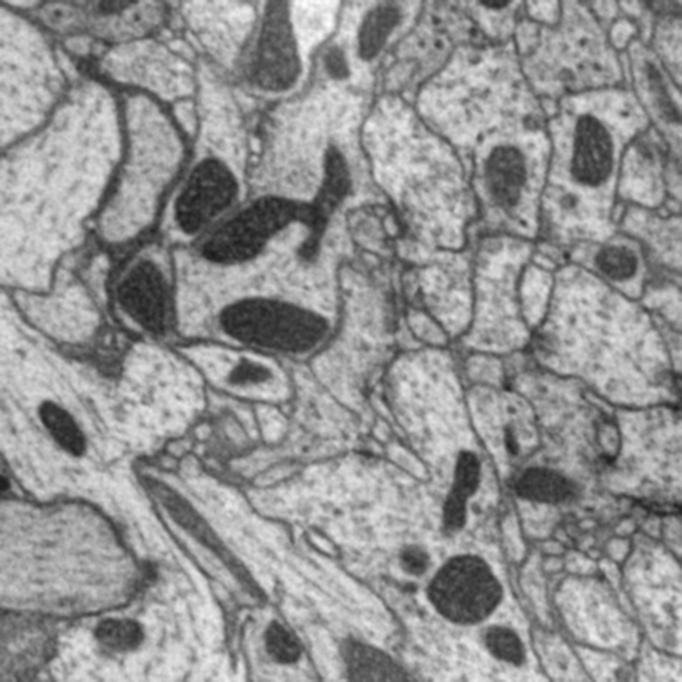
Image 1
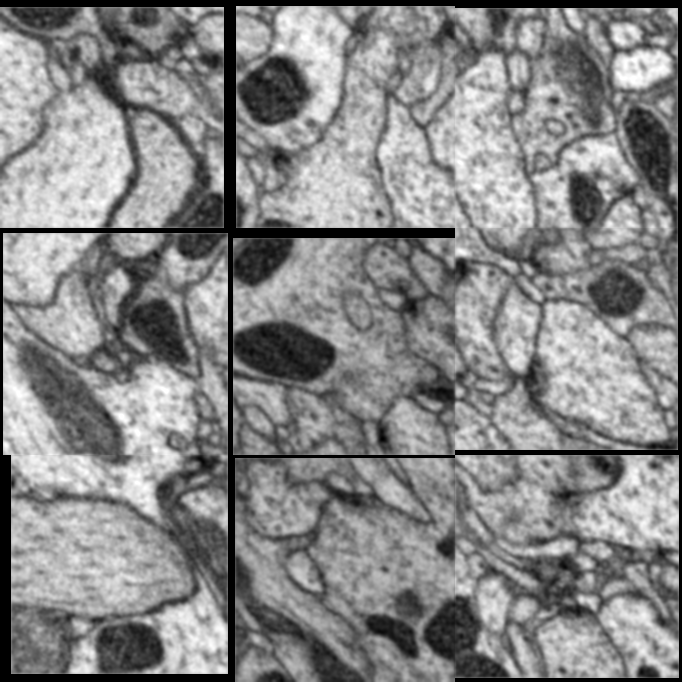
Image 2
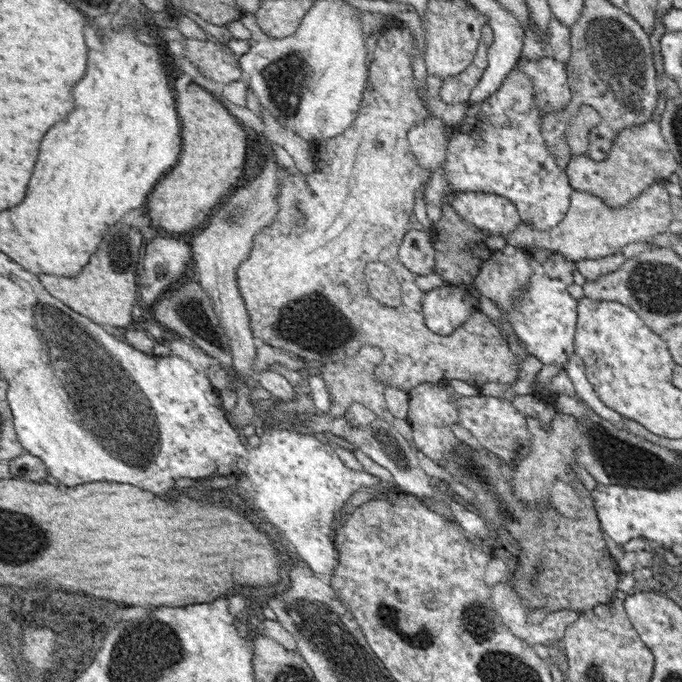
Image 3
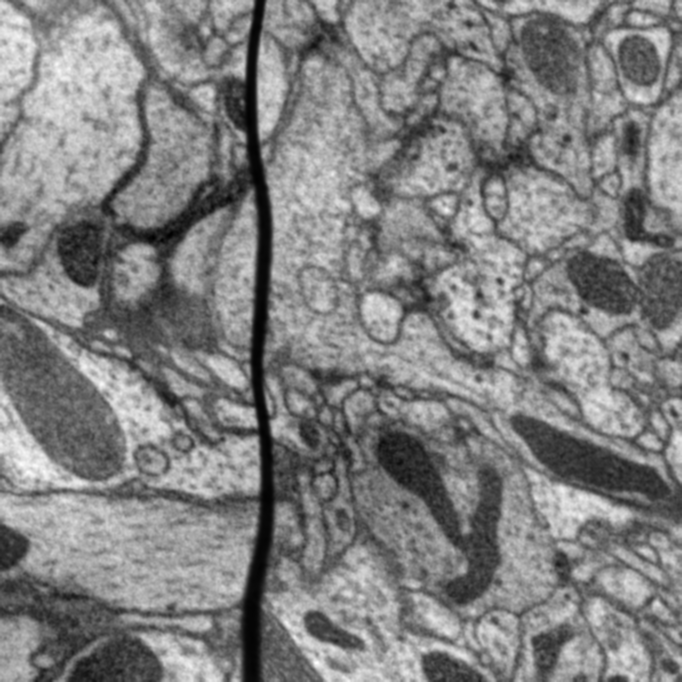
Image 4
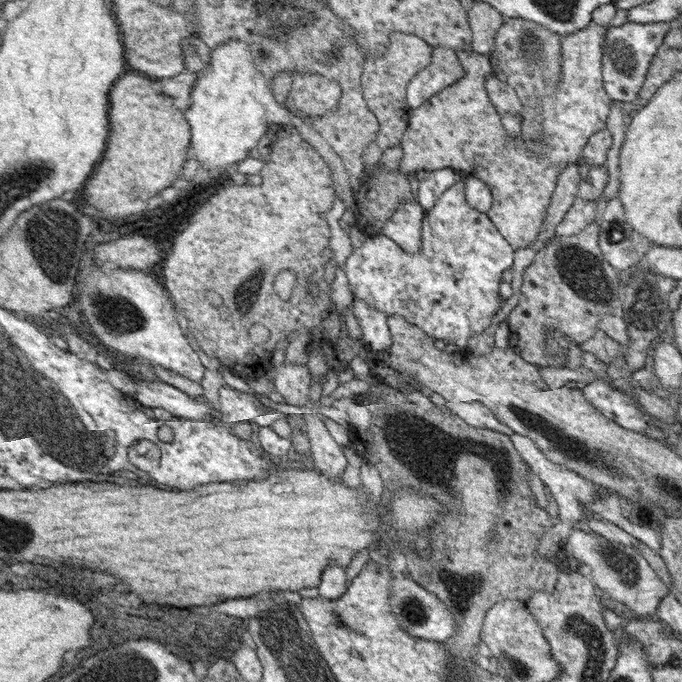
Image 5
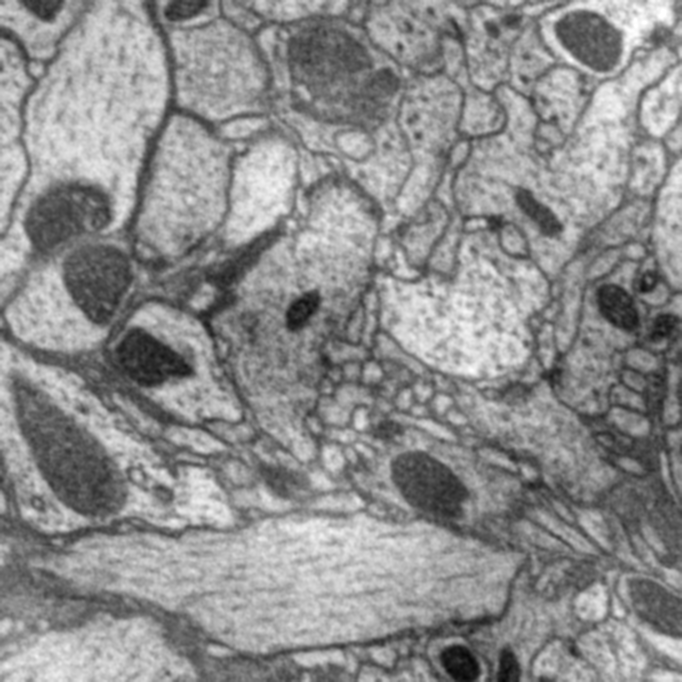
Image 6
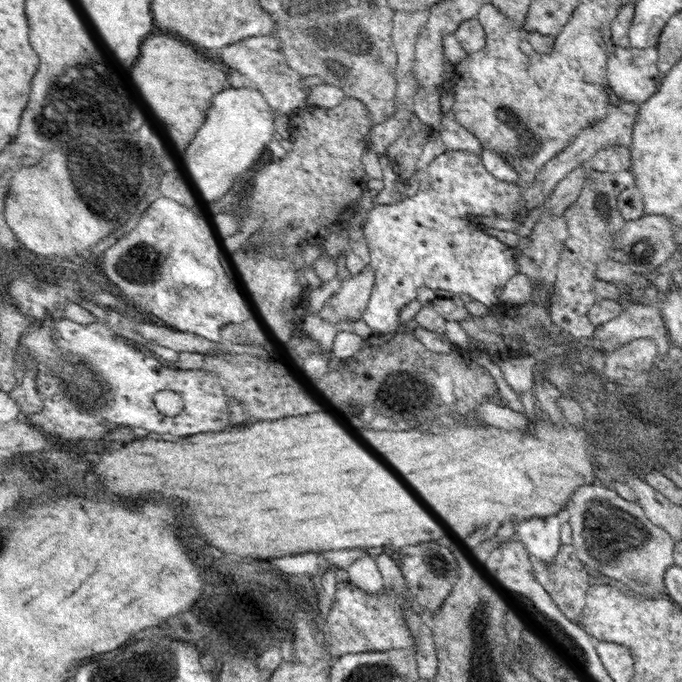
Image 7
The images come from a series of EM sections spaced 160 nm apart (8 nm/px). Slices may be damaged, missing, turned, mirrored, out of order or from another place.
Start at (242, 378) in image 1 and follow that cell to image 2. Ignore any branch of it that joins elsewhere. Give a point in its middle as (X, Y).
(248, 392)

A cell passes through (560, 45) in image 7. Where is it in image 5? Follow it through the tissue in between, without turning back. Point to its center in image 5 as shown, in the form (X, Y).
(459, 129)

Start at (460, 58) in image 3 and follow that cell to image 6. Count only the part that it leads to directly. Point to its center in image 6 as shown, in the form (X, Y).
(410, 27)

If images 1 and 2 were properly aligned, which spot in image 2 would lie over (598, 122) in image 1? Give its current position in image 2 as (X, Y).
(598, 177)

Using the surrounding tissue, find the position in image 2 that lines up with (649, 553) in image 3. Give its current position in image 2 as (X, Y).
(608, 550)

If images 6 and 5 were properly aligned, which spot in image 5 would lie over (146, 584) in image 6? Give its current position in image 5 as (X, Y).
(88, 527)

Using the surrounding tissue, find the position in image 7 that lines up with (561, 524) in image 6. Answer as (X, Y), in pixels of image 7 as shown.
(557, 447)

